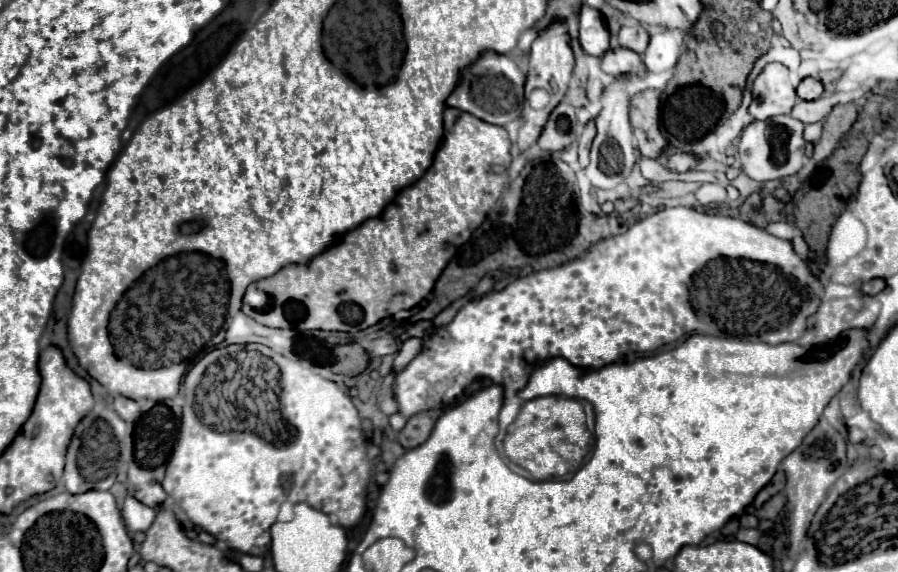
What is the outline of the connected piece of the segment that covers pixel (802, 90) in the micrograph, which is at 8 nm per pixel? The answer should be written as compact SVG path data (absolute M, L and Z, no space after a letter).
M806 77L800 85L798 85L798 97L800 99L806 99L806 101L814 101L818 99L822 93L824 93L824 87L818 79L812 79L812 77Z

